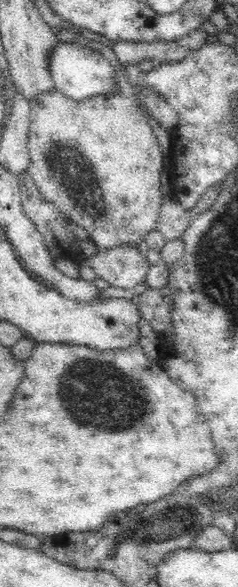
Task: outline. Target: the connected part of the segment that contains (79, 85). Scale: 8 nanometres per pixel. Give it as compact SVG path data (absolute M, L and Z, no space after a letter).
M58 42L56 47L53 47L53 51L49 53L49 62L50 76L52 76L52 80L54 81L55 90L62 92L70 99L82 101L92 96L106 96L110 94L124 95L123 93L118 93L116 87L114 87L114 93L110 93L110 77L112 77L110 63L96 50L92 50L76 42Z

